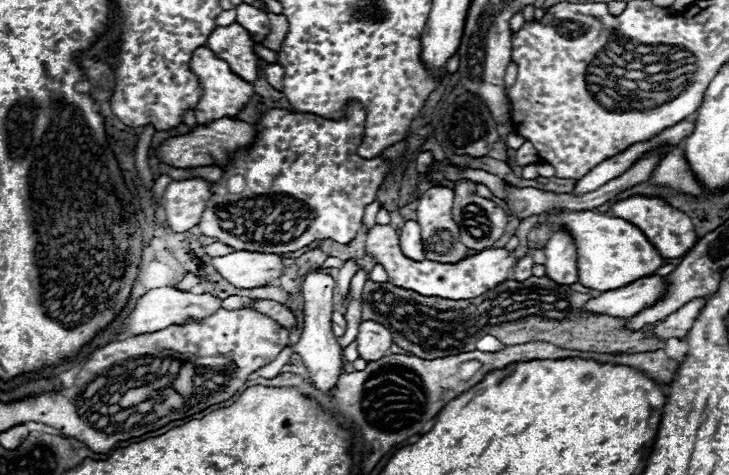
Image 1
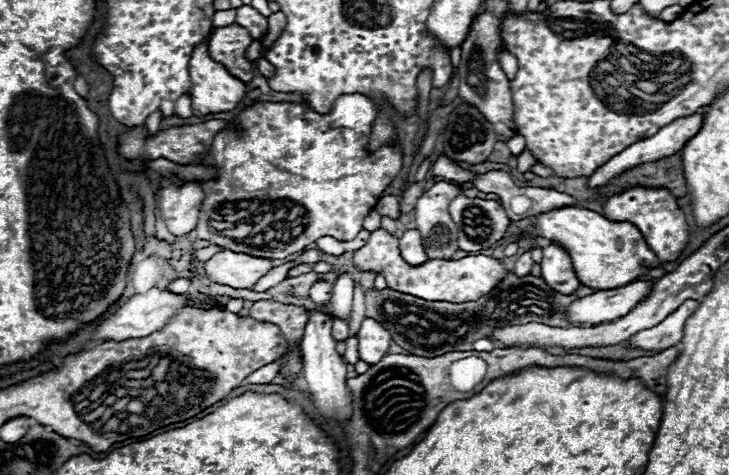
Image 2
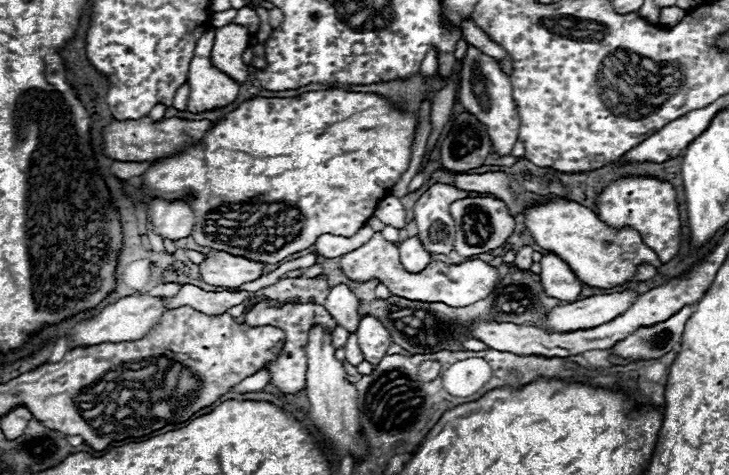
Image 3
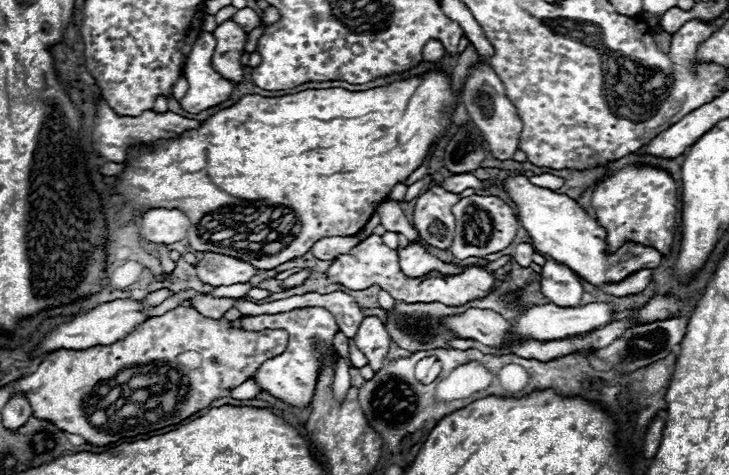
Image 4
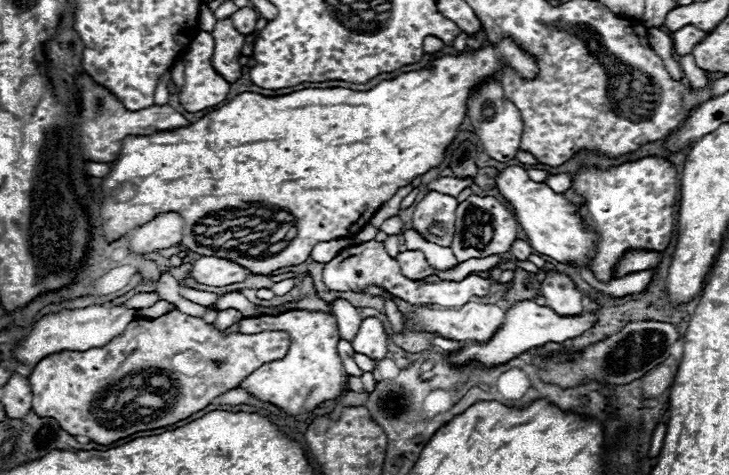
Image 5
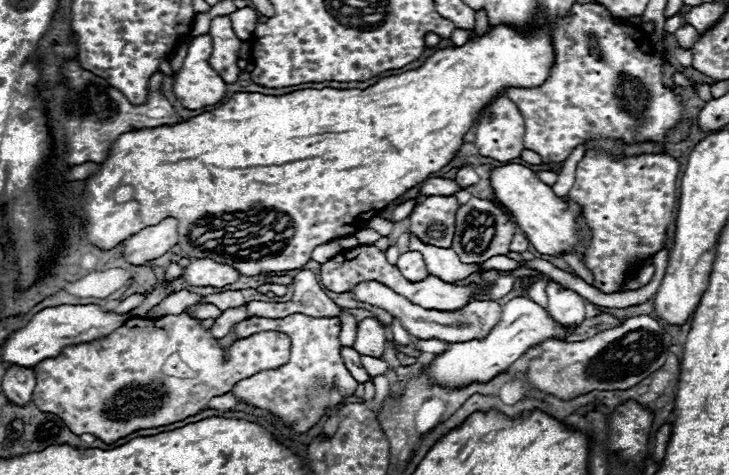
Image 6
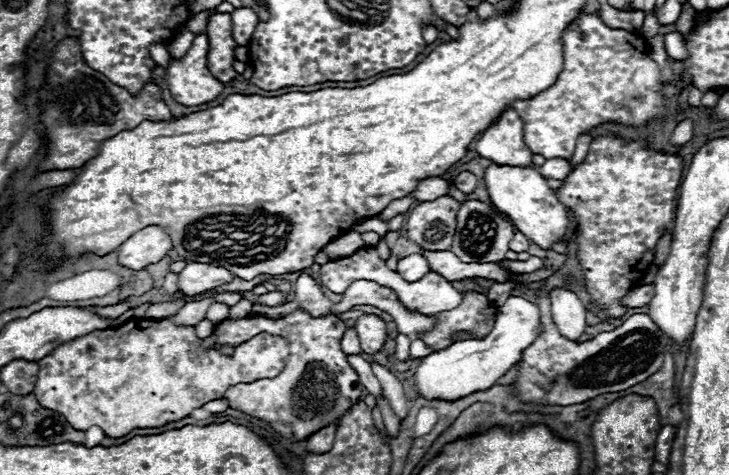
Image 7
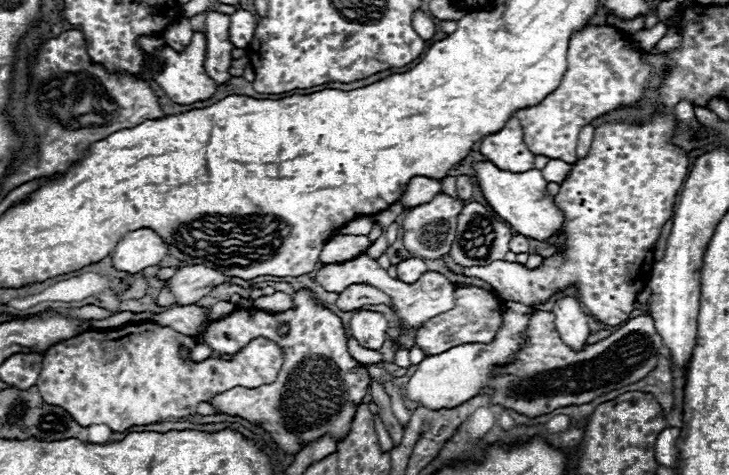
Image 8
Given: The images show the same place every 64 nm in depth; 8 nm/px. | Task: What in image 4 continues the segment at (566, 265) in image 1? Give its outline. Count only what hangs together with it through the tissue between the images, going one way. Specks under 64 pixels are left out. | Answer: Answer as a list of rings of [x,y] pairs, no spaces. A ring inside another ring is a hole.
[[[548,260],[540,276],[542,276],[542,294],[550,300],[550,304],[560,308],[574,308],[580,304],[584,290],[568,266]]]

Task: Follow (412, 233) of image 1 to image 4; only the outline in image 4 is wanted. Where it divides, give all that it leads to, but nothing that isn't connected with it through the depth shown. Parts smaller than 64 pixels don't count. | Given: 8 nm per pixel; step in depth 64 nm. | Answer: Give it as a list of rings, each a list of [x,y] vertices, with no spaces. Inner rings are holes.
[[[406,246],[398,250],[398,260],[400,260],[400,268],[406,276],[410,278],[420,278],[426,276],[428,272],[440,272],[442,276],[446,274],[460,274],[464,272],[468,266],[472,264],[444,264],[438,258],[430,256],[422,246]]]

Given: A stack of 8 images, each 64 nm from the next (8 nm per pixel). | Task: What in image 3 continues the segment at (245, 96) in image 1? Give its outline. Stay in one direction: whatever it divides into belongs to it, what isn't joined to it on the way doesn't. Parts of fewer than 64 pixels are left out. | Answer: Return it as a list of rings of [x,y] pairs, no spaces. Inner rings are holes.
[[[208,30],[198,38],[194,56],[190,60],[188,112],[194,114],[228,106],[230,102],[236,100],[240,92],[240,84],[236,80],[228,78],[218,68],[214,68],[210,60],[212,46],[214,46],[214,30]]]

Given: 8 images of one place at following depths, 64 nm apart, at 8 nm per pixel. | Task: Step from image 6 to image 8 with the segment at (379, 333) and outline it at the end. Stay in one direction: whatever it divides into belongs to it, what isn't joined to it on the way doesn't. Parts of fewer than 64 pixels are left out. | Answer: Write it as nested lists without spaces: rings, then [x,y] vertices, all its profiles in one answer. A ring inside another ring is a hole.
[[[358,310],[350,318],[348,336],[356,338],[362,348],[380,350],[380,346],[386,340],[386,328],[388,328],[388,322],[380,312]]]

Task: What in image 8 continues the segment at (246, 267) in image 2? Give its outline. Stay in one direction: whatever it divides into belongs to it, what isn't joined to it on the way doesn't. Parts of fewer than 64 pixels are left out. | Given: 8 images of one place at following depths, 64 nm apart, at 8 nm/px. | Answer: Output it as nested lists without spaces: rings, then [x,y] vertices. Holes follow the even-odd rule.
[[[184,266],[180,268],[166,284],[174,294],[174,304],[188,306],[196,304],[202,296],[206,296],[214,286],[228,280],[218,270],[206,266]]]

